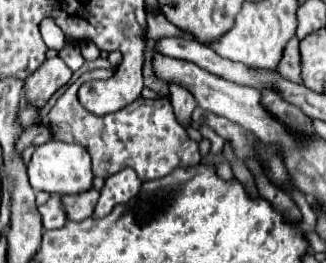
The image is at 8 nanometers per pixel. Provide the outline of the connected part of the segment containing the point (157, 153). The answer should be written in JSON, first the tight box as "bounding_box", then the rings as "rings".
{"bounding_box":[47,70,201,182],"rings":[[[91,70],[81,74],[65,90],[65,94],[57,100],[57,104],[47,114],[57,140],[85,146],[93,160],[93,174],[101,178],[109,178],[111,174],[129,166],[145,182],[145,180],[163,178],[177,166],[193,166],[201,162],[199,144],[187,136],[187,130],[183,130],[179,122],[175,122],[175,114],[169,98],[147,100],[139,96],[135,102],[127,104],[125,108],[105,116],[97,116],[87,108],[83,108],[77,96],[79,86],[85,84],[87,80],[95,80],[95,78],[105,80],[111,76],[113,70]]]}

